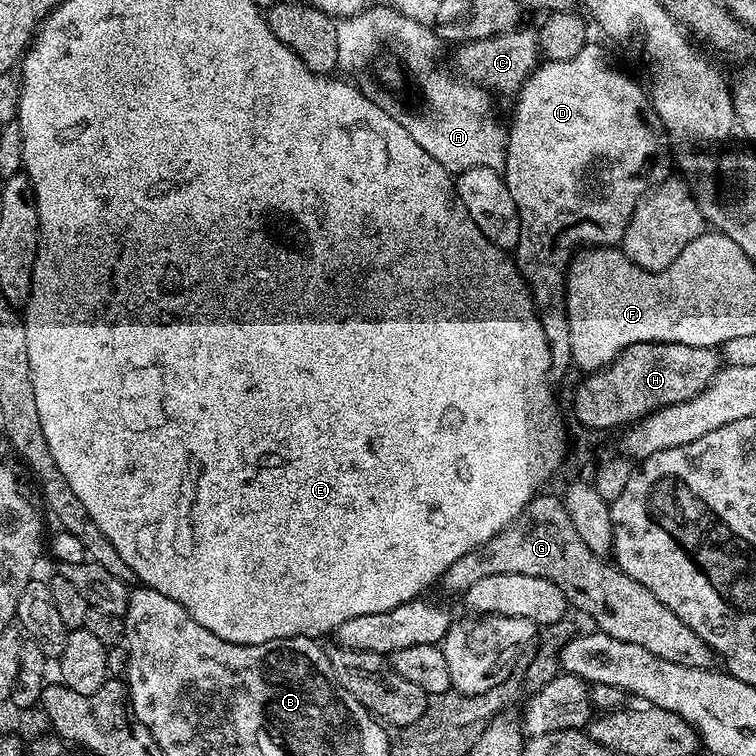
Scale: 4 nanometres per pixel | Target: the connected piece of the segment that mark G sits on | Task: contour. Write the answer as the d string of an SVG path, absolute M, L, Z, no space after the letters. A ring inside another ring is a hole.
M544 495L533 496L518 518L494 534L494 538L462 554L462 558L440 577L439 587L462 594L470 590L474 582L490 578L490 574L530 574L534 578L546 578L562 590L564 599L573 609L585 612L596 623L593 625L610 634L610 638L634 642L634 646L642 646L642 650L650 650L650 654L658 654L658 658L666 658L666 662L678 662L678 666L713 667L712 648L702 642L674 610L662 606L642 582L634 582L634 578L627 576L615 563L591 553L590 547L578 536L561 497Z

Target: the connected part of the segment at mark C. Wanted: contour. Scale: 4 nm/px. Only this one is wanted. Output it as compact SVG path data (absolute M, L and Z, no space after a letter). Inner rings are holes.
M517 26L510 32L503 32L485 40L470 40L459 45L456 52L455 71L465 81L487 89L489 93L497 96L511 97L520 91L528 75L536 69L541 59L540 47L536 41L536 33L530 27ZM460 72L461 74L460 74ZM497 92L497 94L496 94Z

